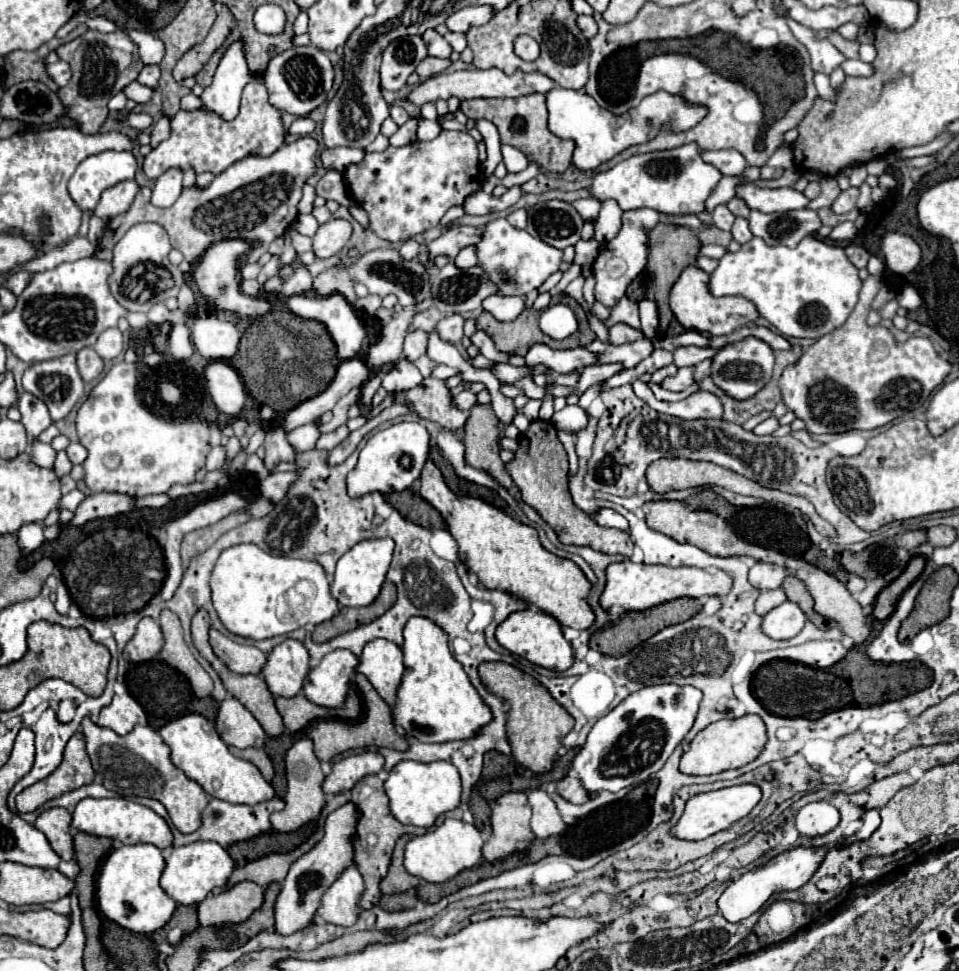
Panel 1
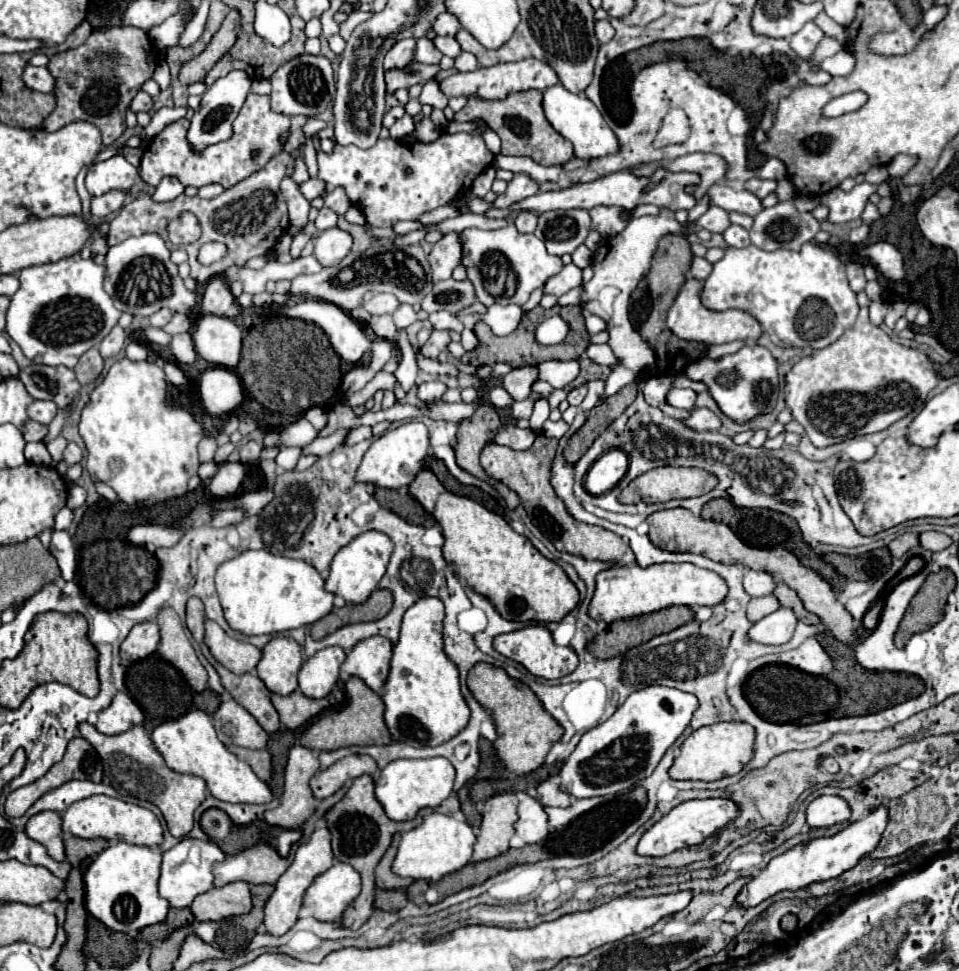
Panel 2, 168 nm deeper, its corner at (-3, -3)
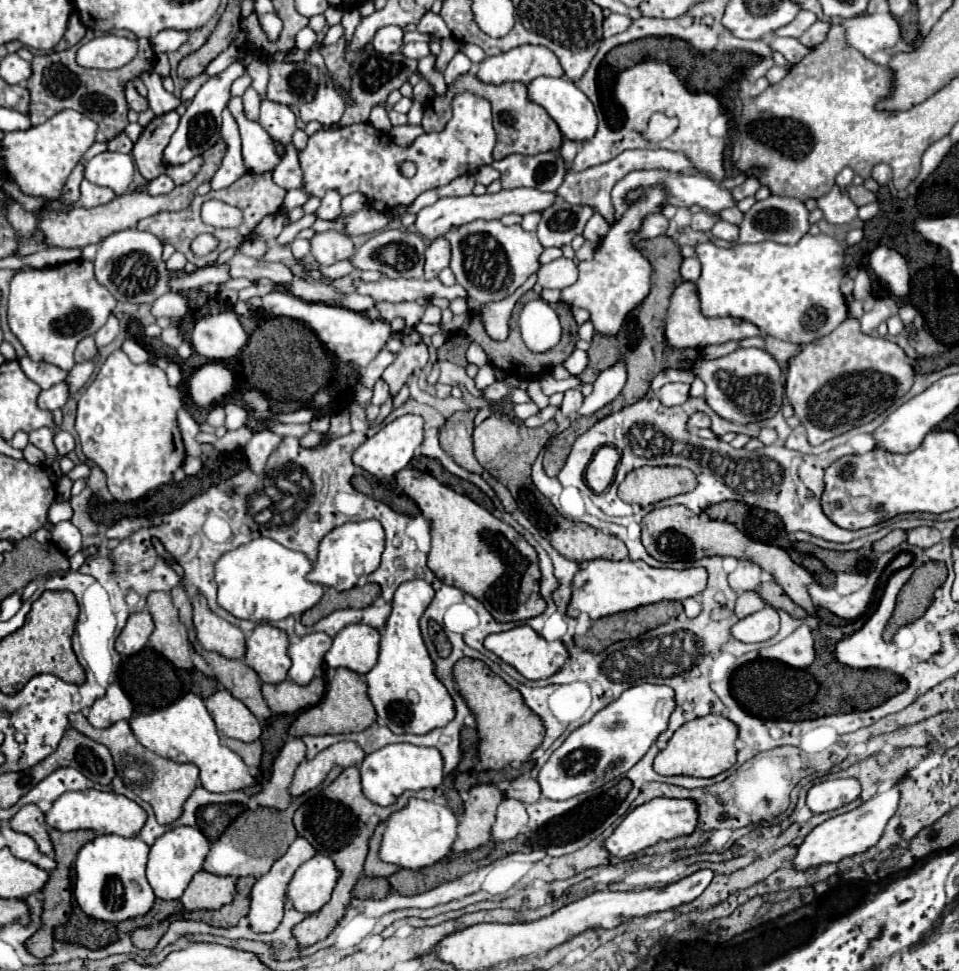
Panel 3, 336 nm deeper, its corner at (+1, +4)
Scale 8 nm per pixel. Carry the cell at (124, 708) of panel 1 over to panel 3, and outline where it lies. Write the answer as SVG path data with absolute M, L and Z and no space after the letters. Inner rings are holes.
M111 684L107 688L107 694L97 700L89 710L89 722L95 728L109 728L111 724L119 720L129 720L133 716L133 704L121 690L121 686Z

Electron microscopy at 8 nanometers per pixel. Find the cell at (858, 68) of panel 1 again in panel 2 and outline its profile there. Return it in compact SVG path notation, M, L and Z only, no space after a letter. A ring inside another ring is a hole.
M839 51L833 57L827 57L819 63L819 69L827 71L829 75L849 75L853 71L853 57L849 57L849 51Z

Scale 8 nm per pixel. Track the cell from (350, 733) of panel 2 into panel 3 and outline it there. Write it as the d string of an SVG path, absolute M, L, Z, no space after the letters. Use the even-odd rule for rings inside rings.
M337 668L337 672L333 674L327 686L325 698L319 704L301 712L297 720L291 724L289 734L297 738L319 736L319 734L351 734L351 732L367 730L371 724L375 724L375 720L377 720L377 712L369 700L363 676L355 674L349 668Z

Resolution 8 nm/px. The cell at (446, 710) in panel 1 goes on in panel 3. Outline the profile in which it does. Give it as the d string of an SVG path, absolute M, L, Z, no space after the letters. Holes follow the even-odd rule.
M409 580L403 582L393 598L393 610L385 626L381 628L381 650L379 650L379 662L373 666L373 670L365 676L369 686L369 698L377 710L377 724L387 726L395 734L427 734L435 728L447 726L455 718L455 702L443 682L435 676L435 664L427 652L427 646L421 638L419 620L427 606L431 604L435 596L435 590L425 580Z

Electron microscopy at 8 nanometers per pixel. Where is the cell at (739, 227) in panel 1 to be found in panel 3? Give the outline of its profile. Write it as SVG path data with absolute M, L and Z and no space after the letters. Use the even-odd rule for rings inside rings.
M719 220L719 222L713 226L711 232L713 232L715 238L727 240L727 242L737 242L737 238L739 238L739 226L729 224L729 222L725 222L725 220Z

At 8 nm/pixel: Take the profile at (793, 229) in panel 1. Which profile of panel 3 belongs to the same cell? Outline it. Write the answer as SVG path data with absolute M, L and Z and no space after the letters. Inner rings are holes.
M769 196L745 212L745 218L739 224L739 230L741 230L737 240L739 244L745 244L745 242L755 244L755 242L767 242L767 240L779 242L779 244L797 244L809 232L809 210L797 198Z

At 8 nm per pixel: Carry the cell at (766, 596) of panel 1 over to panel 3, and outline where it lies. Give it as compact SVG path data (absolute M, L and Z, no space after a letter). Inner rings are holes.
M741 592L737 598L737 606L735 606L735 614L739 618L745 618L757 610L765 608L765 600L757 594L757 592Z

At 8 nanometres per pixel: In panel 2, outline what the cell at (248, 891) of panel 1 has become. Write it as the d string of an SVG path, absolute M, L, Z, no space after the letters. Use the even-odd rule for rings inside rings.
M245 881L229 883L221 889L213 887L201 893L191 903L191 911L197 921L221 921L233 915L251 911L251 893Z

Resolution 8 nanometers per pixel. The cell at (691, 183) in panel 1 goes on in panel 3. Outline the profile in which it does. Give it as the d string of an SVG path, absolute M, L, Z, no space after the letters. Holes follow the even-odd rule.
M517 188L517 190L501 190L499 194L483 194L483 196L463 196L463 198L441 198L439 202L435 202L433 206L423 208L417 214L415 226L417 232L427 238L427 240L435 240L439 236L443 236L449 228L453 226L461 226L461 224L469 224L473 220L497 220L505 214L529 214L533 210L543 212L545 208L549 208L553 202L557 200L557 194L541 194L541 190L529 190L529 188Z

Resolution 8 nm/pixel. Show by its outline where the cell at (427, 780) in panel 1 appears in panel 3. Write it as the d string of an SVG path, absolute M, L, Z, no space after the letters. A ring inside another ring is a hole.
M389 744L373 754L367 754L359 766L365 796L379 804L391 806L405 790L437 788L443 784L443 756L437 748L421 748L413 744Z

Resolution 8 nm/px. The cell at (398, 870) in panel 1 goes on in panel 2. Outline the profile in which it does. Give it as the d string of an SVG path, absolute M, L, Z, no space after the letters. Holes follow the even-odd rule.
M395 833L393 835L393 841L389 845L389 849L385 851L385 855L381 857L377 869L375 869L375 885L379 889L405 889L413 883L413 879L405 879L405 877L397 877L393 871L391 871L391 863L393 863L393 857L397 853L397 845L401 841L401 835Z

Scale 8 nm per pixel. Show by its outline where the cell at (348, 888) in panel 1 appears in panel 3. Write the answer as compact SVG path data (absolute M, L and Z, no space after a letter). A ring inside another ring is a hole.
M317 854L295 872L287 890L287 898L293 900L293 906L299 912L313 914L321 910L325 902L329 902L339 876L341 872L337 866L333 866L329 856Z

